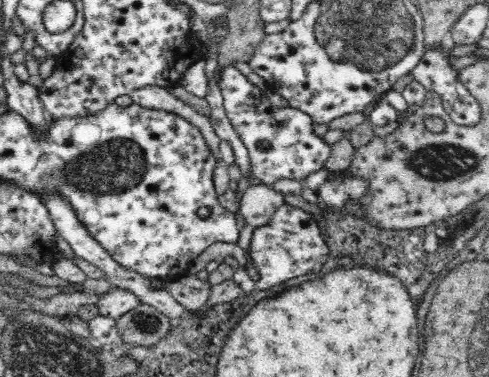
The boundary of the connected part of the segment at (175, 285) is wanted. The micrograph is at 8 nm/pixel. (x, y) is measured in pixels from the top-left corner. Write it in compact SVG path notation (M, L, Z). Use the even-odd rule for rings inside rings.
M191 273L179 276L177 280L164 282L172 297L187 310L197 311L208 301L211 285Z

